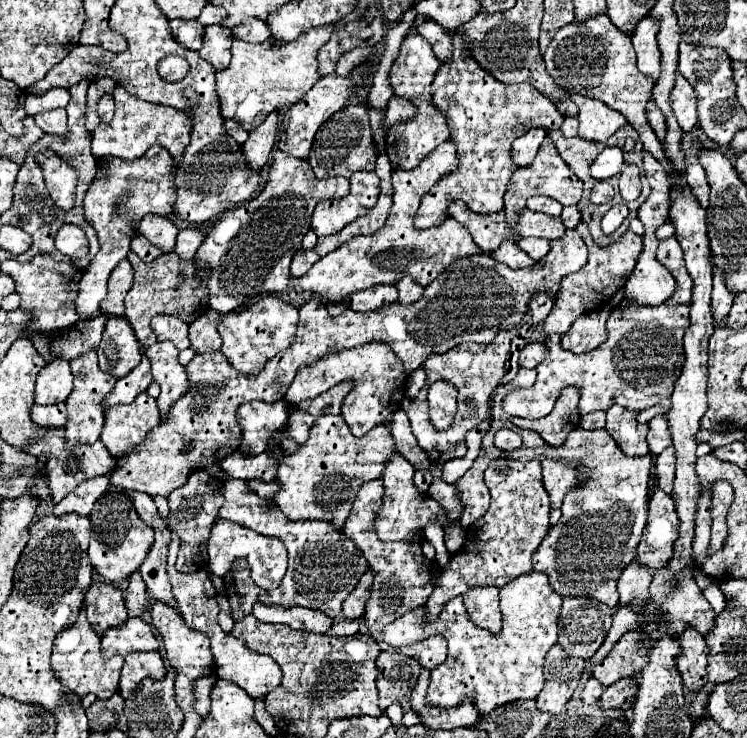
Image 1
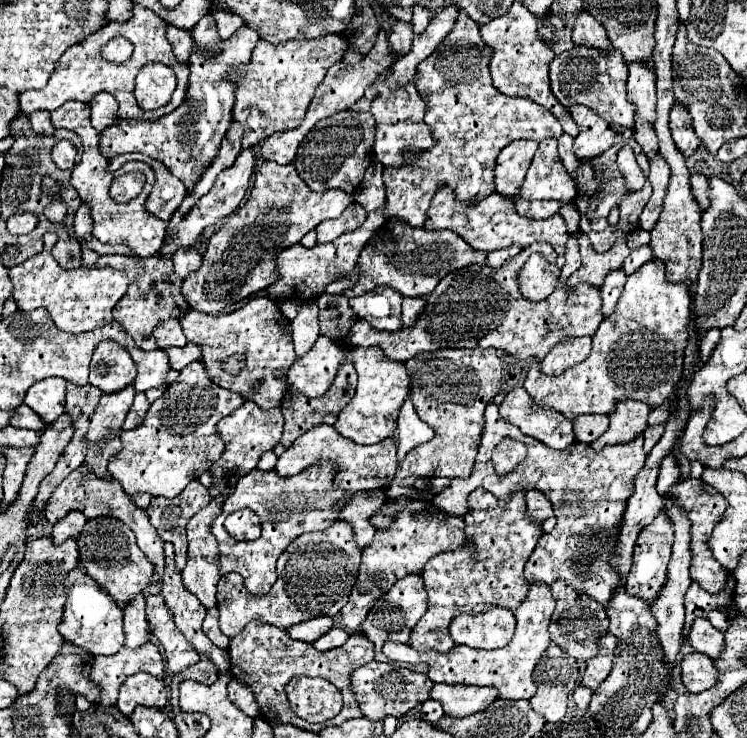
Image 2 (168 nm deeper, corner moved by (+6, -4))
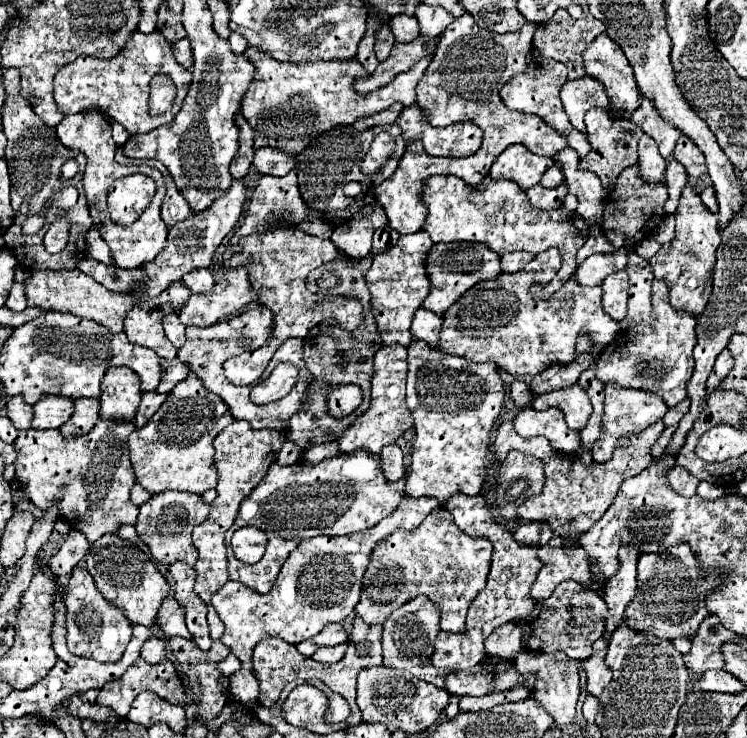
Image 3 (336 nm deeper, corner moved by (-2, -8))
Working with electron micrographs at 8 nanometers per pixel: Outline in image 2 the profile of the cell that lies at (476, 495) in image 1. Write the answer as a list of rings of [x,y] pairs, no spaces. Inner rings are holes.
[[[491,403],[485,409],[485,427],[483,439],[479,445],[479,455],[473,467],[473,473],[467,479],[453,479],[451,487],[433,497],[433,503],[453,517],[464,517],[469,511],[467,497],[477,487],[497,495],[499,499],[509,499],[513,491],[537,489],[545,493],[552,503],[557,525],[549,535],[543,535],[531,553],[525,565],[525,579],[529,585],[545,583],[551,585],[557,579],[567,581],[573,589],[593,597],[597,603],[607,603],[611,591],[617,587],[619,575],[609,565],[613,557],[613,547],[619,535],[619,523],[623,519],[625,503],[633,493],[633,477],[641,471],[647,453],[643,451],[643,435],[625,443],[625,445],[607,445],[603,451],[593,453],[589,459],[583,459],[583,443],[575,441],[563,451],[555,451],[545,447],[545,443],[537,443],[537,439],[529,439],[517,431],[517,427],[509,425],[499,417],[497,405]],[[501,439],[515,439],[527,445],[527,459],[509,473],[503,481],[495,475],[491,453]]]

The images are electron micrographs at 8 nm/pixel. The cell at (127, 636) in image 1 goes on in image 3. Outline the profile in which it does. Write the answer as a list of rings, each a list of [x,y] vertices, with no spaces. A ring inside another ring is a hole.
[[[139,657],[133,665],[129,665],[127,671],[125,671],[119,679],[109,681],[109,683],[105,683],[105,685],[99,689],[97,703],[99,703],[99,705],[105,705],[105,707],[109,707],[109,709],[113,709],[119,717],[125,717],[127,711],[129,711],[129,707],[131,707],[131,703],[133,703],[133,699],[135,699],[141,691],[145,691],[145,689],[147,689],[147,691],[153,691],[153,693],[157,693],[157,695],[161,695],[161,697],[167,699],[169,703],[185,705],[185,693],[183,693],[181,681],[179,681],[179,677],[177,677],[175,665],[173,665],[171,661],[167,661],[167,659],[161,661],[161,663],[151,665],[151,663],[143,661],[141,657]]]

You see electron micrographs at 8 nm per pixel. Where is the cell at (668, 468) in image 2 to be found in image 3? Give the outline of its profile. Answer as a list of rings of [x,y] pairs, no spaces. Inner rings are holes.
[[[675,465],[675,467],[669,471],[669,475],[667,475],[667,483],[669,483],[669,487],[671,487],[675,493],[685,495],[685,497],[693,497],[699,479],[693,477],[687,469]]]

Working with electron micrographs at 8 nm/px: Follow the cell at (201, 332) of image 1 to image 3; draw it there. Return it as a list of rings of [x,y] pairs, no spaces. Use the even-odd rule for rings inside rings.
[[[173,359],[173,361],[161,361],[161,367],[165,369],[165,379],[161,379],[161,383],[159,383],[159,387],[157,387],[157,391],[159,393],[169,393],[179,381],[183,381],[189,373],[191,373],[191,369],[189,369],[189,365],[187,363],[183,363],[183,361],[179,361],[179,359]]]

